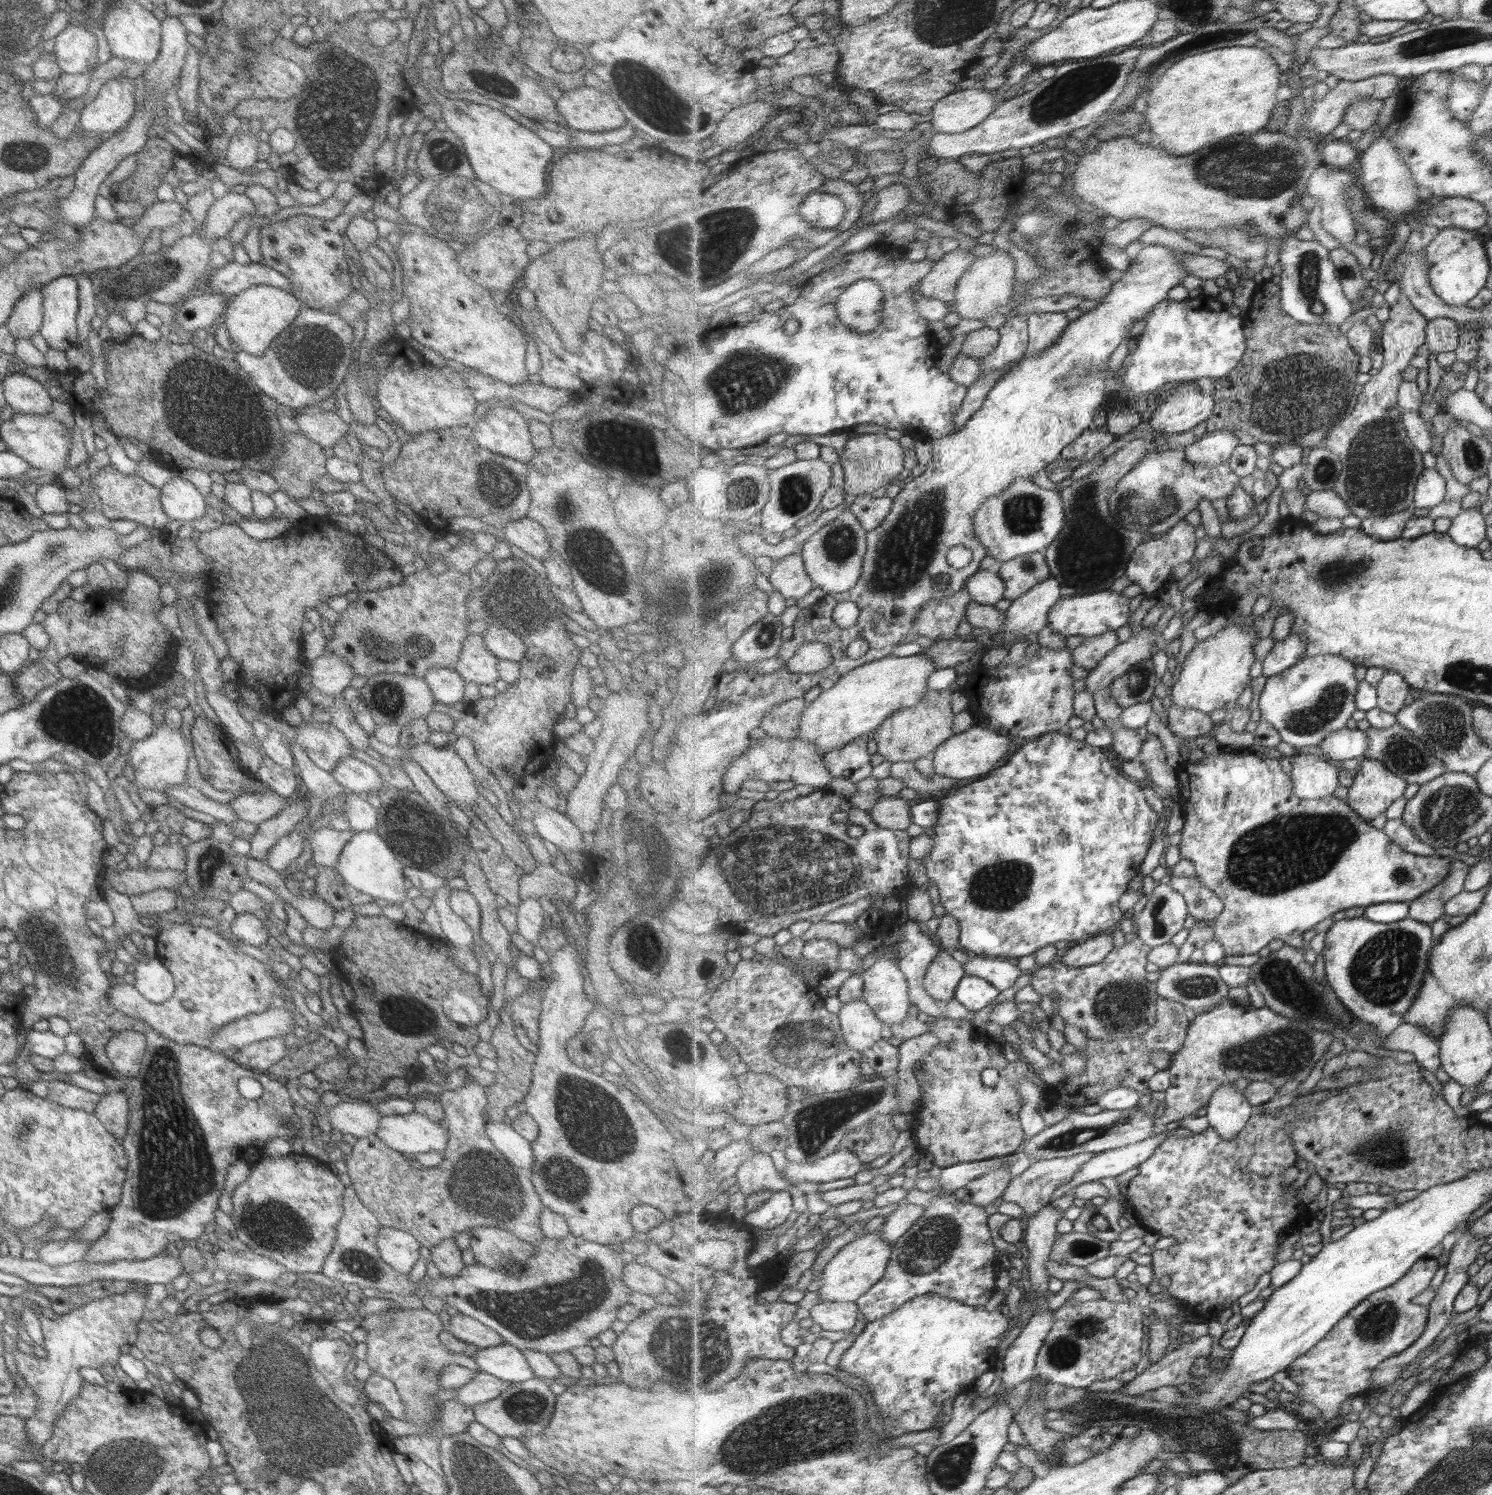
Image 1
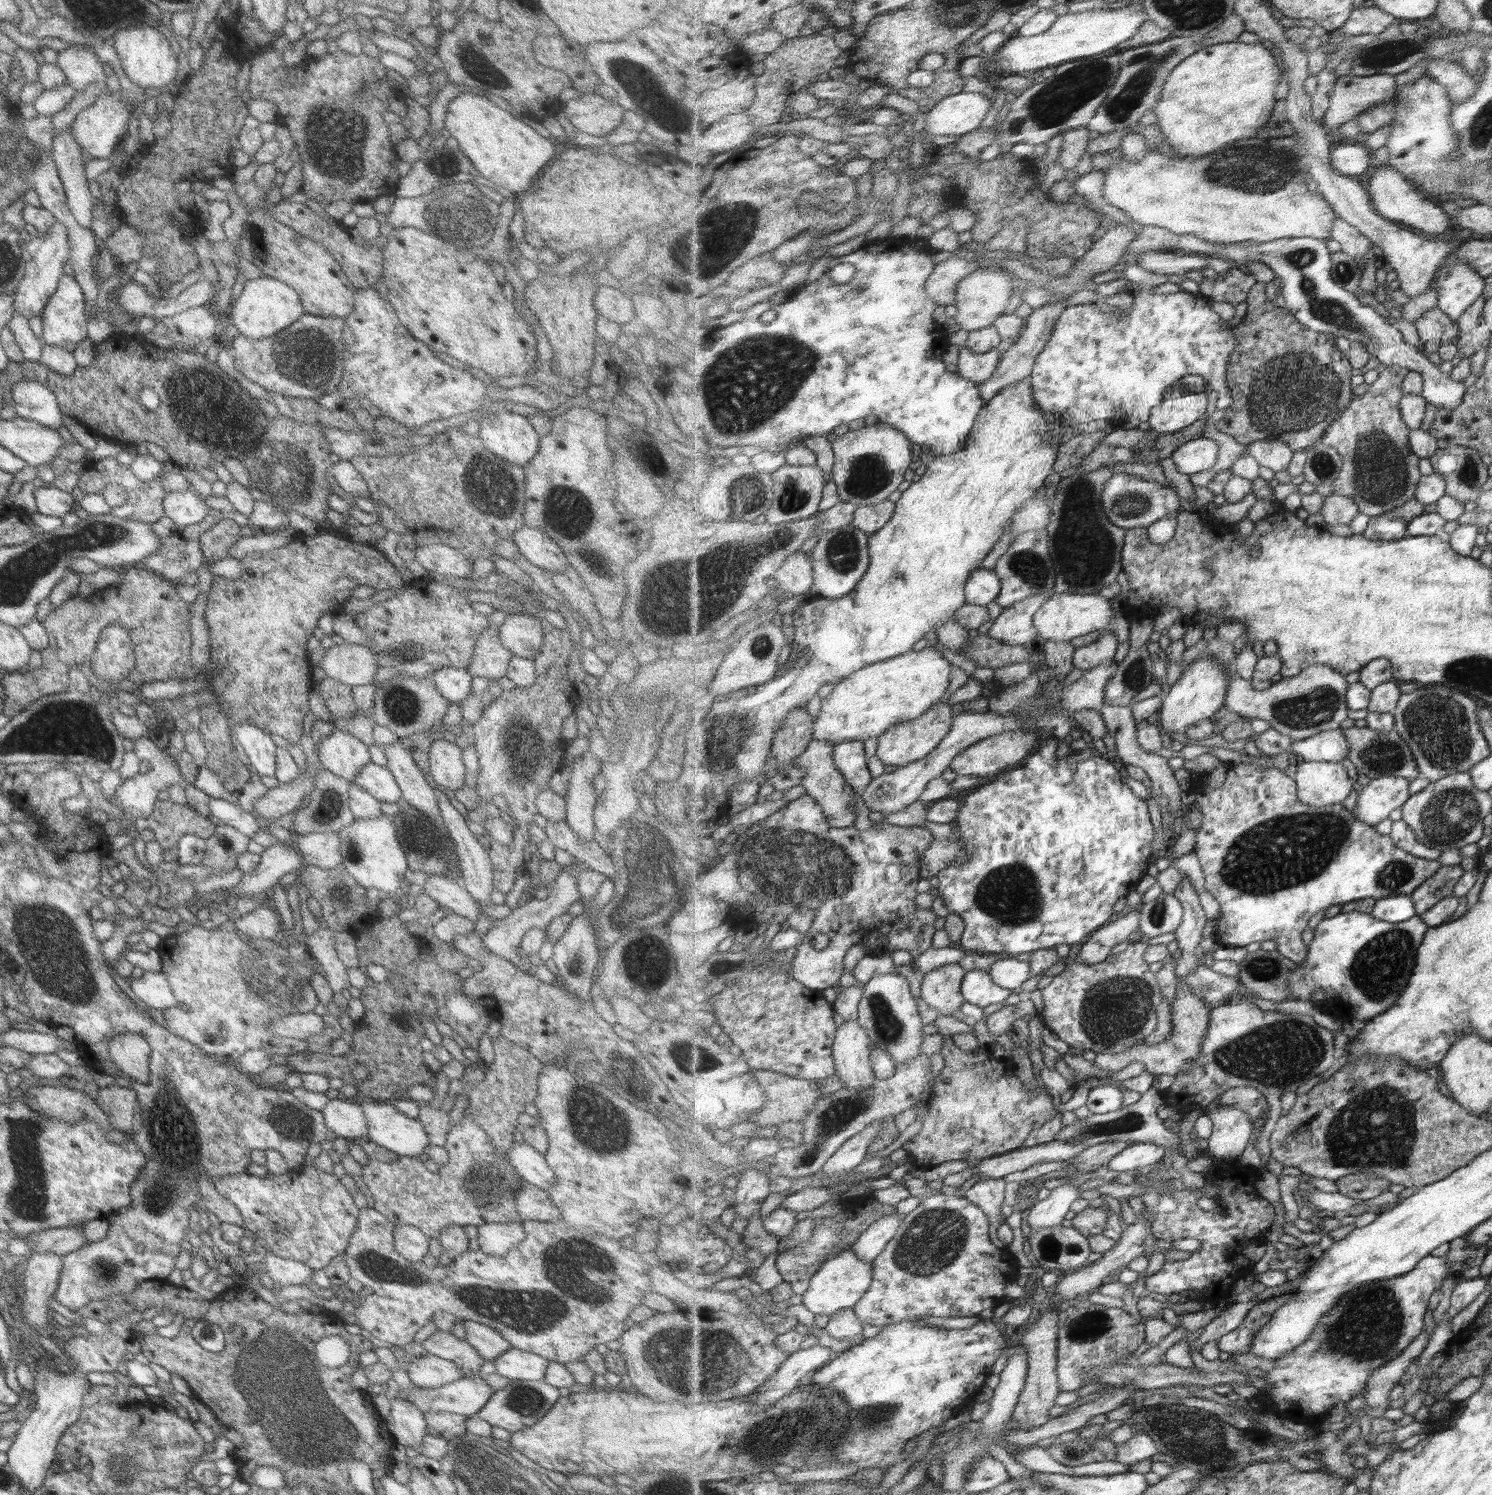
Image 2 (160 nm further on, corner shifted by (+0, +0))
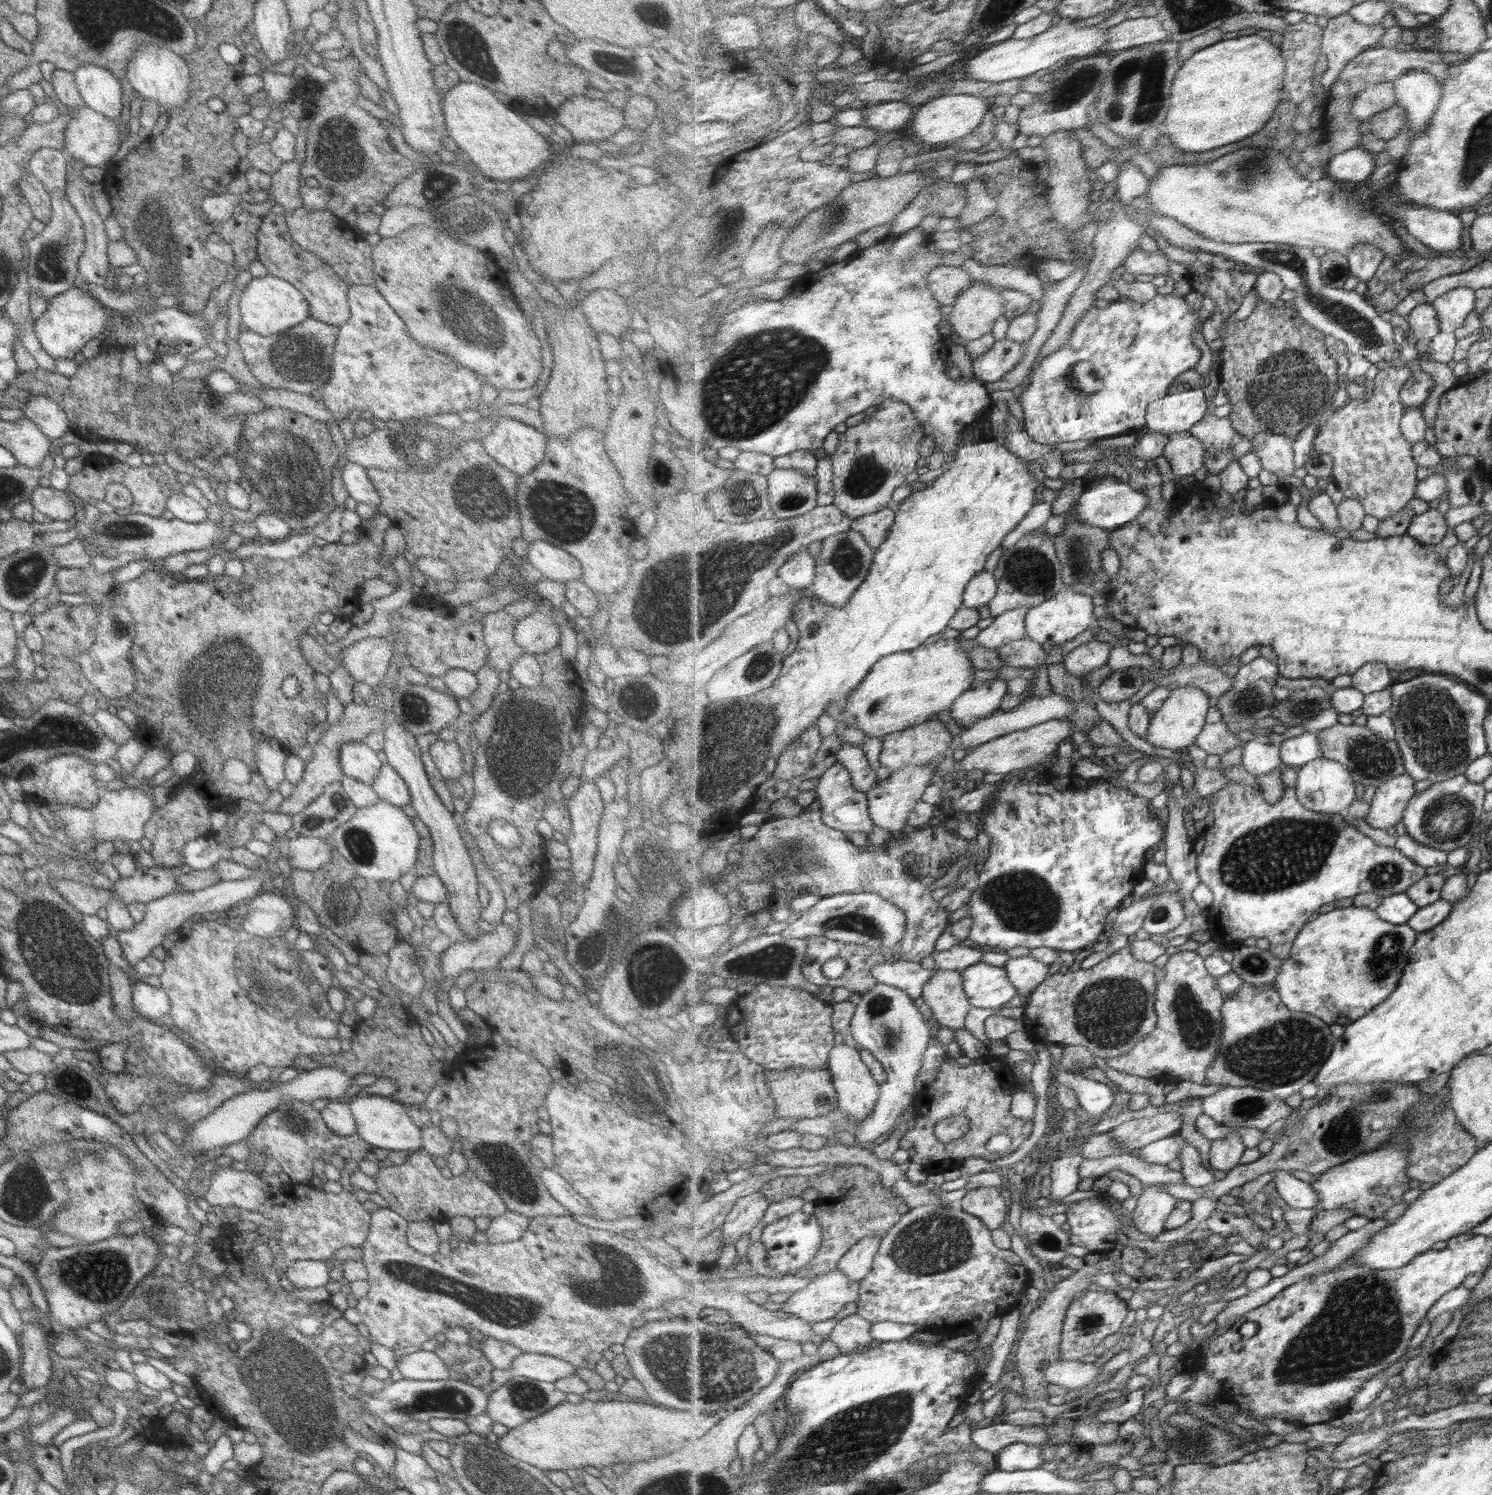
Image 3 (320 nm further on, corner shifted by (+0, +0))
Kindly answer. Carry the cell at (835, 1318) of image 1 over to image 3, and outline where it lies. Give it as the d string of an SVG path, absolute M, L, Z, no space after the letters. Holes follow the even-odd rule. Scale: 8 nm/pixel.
M855 1313L835 1324L830 1333L830 1340L839 1348L841 1354L859 1353L864 1349L871 1350L878 1344L871 1332L873 1325L870 1320Z

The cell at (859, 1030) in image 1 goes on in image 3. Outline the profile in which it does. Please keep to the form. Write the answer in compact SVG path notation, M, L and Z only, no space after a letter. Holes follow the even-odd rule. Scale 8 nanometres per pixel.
M844 1043L835 1045L831 1051L827 1067L834 1078L834 1086L837 1090L837 1107L850 1116L850 1124L853 1124L853 1126L867 1120L867 1117L873 1114L879 1102L881 1083L877 1082L871 1069L863 1062L860 1050Z

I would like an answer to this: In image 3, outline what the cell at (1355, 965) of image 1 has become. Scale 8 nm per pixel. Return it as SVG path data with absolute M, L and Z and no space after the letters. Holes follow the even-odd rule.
M1352 904L1350 907L1334 908L1319 914L1303 927L1291 949L1291 958L1283 961L1280 975L1274 982L1275 987L1289 1010L1313 1014L1328 1025L1346 1027L1369 1014L1393 994L1399 986L1405 966L1409 964L1409 950L1416 943L1419 933L1408 924L1387 922L1376 910L1367 907Z

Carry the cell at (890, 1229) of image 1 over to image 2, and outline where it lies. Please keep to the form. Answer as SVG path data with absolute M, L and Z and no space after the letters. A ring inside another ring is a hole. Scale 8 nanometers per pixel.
M899 1214L883 1217L863 1233L851 1247L863 1262L873 1262L889 1246L901 1228Z

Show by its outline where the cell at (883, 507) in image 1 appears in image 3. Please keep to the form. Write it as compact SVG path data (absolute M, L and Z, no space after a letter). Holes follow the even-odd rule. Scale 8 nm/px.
M890 505L875 514L868 514L854 519L852 528L859 531L874 548L879 548L890 533L896 521L896 506Z

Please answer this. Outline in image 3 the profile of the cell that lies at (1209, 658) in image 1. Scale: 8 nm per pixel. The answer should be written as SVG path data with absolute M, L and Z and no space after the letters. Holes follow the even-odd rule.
M1195 685L1171 692L1171 697L1151 718L1147 742L1157 749L1169 749L1173 752L1195 745L1198 742L1199 734L1214 718L1214 709L1209 704L1209 698L1209 695Z

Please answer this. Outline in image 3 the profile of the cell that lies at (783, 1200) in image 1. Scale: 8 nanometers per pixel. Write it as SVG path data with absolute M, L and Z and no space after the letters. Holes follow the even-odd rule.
M810 1207L773 1222L764 1229L761 1238L768 1252L767 1264L784 1275L799 1272L804 1266L810 1264L822 1250L822 1236L823 1228Z

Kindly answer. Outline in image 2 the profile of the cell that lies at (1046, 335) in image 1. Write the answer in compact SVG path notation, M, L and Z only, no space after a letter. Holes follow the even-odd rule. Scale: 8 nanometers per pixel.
M1141 291L1134 295L1134 303L1128 311L1119 310L1120 314L1116 314L1116 310L1108 310L1103 312L1097 304L1080 304L1068 306L1068 309L1063 312L1061 318L1057 321L1051 335L1051 341L1047 343L1047 347L1043 353L1037 357L1030 381L1033 383L1033 396L1035 402L1040 406L1040 410L1048 416L1054 416L1058 420L1068 420L1072 418L1072 423L1066 428L1067 432L1074 432L1077 435L1093 434L1094 432L1112 433L1119 428L1131 429L1139 426L1141 422L1150 420L1151 411L1163 402L1168 388L1171 388L1175 382L1179 382L1183 376L1187 374L1198 374L1202 376L1209 386L1209 390L1216 392L1217 400L1215 402L1216 409L1227 409L1233 403L1231 391L1227 384L1227 369L1230 361L1231 353L1239 346L1237 343L1237 335L1235 335L1235 326L1230 326L1229 321L1223 321L1221 316L1211 308L1212 299L1203 296L1202 294L1194 294L1185 291L1169 294L1157 294L1150 291Z

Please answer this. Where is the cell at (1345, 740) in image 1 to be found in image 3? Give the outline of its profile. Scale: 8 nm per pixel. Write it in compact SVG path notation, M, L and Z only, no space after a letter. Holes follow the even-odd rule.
M1309 732L1295 738L1287 738L1283 742L1281 757L1283 763L1295 769L1317 758L1325 758L1318 734Z

